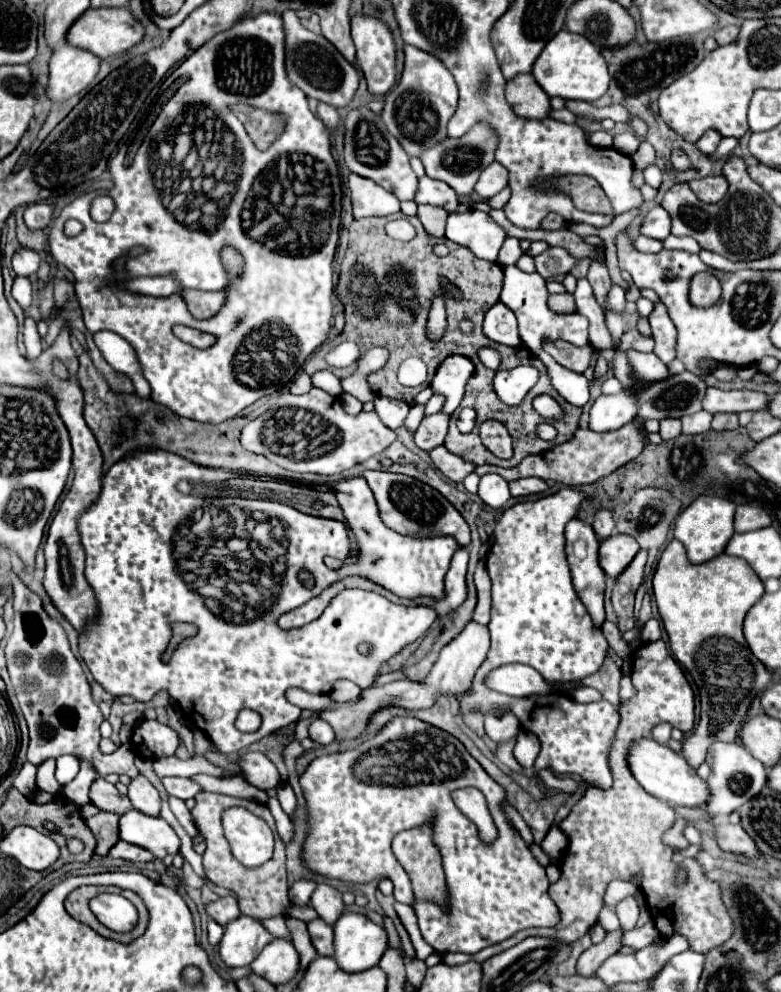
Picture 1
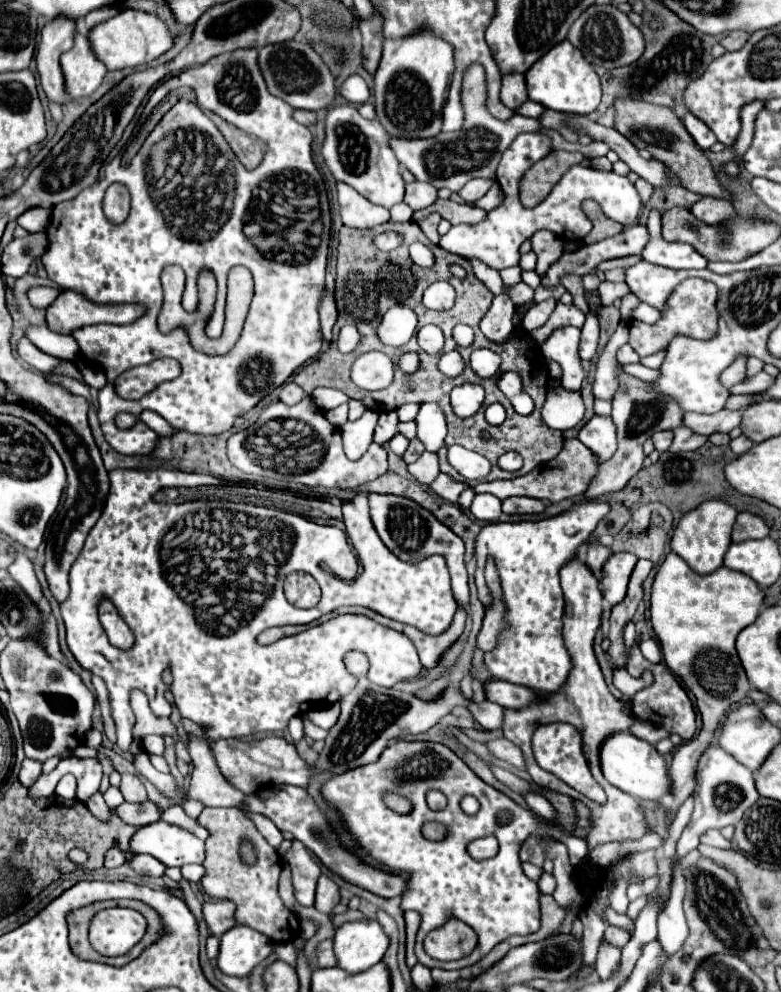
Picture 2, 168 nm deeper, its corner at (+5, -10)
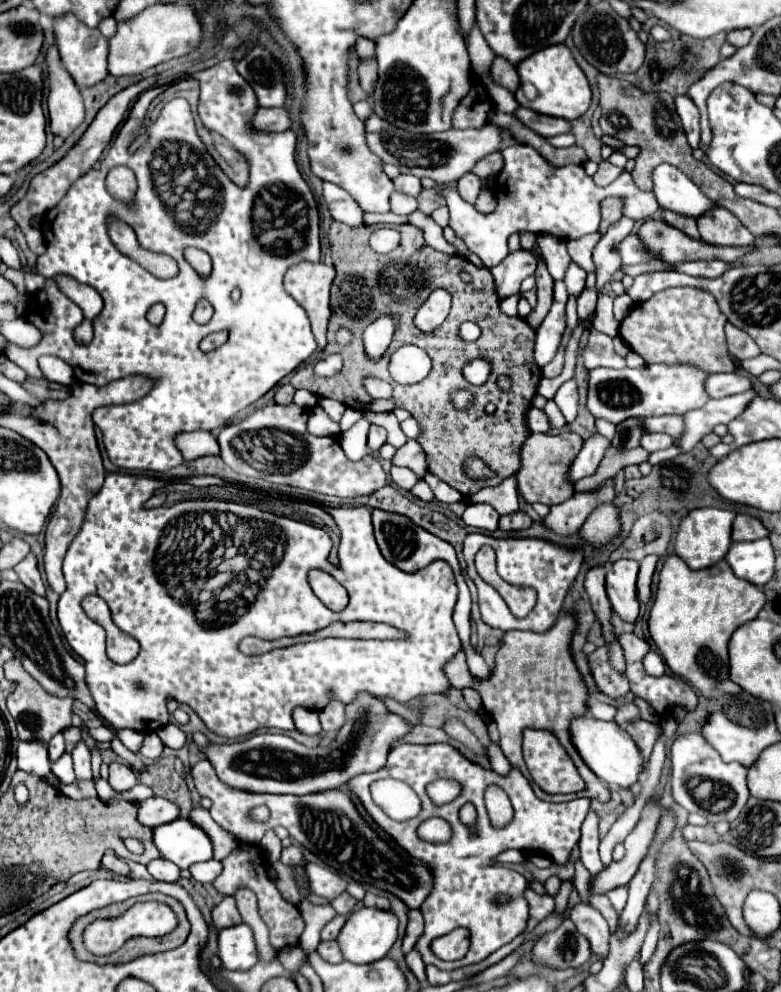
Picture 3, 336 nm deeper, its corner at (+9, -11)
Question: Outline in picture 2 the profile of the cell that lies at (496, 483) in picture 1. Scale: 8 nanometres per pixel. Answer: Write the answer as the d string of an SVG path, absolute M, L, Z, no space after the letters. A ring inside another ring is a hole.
M480 493L474 497L472 505L470 505L470 513L484 523L494 523L500 517L500 499L490 495L490 493Z

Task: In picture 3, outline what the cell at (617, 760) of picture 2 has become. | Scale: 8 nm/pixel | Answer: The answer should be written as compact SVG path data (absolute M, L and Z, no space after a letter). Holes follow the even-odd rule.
M590 716L576 718L576 720L572 720L570 734L574 738L572 742L574 742L576 750L582 754L588 768L600 780L608 782L610 786L616 784L620 788L632 788L634 784L638 784L640 774L644 772L642 752L634 744L632 736L624 728L620 728L616 722L604 722L604 720L596 720L596 718L590 718Z

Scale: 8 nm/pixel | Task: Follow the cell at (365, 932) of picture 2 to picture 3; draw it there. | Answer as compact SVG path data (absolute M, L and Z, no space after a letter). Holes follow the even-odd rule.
M362 908L352 912L346 920L342 932L338 934L338 944L342 948L344 960L352 964L368 964L384 958L398 934L398 918L392 912Z

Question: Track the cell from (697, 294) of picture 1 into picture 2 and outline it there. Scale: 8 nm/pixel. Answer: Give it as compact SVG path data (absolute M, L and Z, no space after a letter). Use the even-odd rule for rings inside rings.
M686 279L680 285L674 287L670 297L666 299L664 309L660 311L660 319L654 325L642 323L642 321L632 321L630 323L630 345L640 357L664 351L670 341L678 335L686 335L692 339L712 339L718 333L718 311L716 311L716 293L718 289L714 283L704 281L704 279Z

